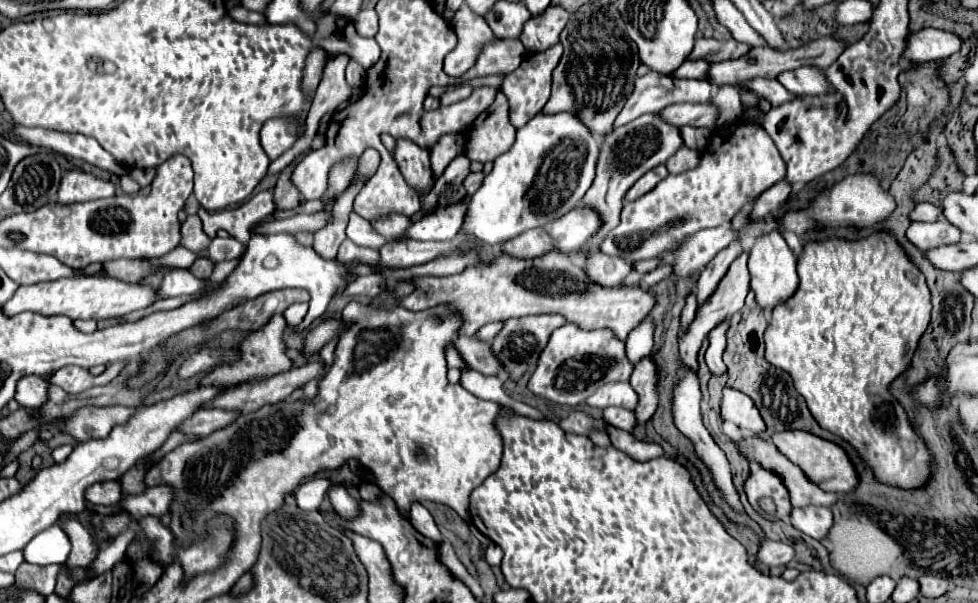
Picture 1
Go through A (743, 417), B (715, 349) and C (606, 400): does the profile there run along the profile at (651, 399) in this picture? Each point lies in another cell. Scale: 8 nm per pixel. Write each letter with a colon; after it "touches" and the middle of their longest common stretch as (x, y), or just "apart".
A: apart
B: apart
C: touches (636, 392)

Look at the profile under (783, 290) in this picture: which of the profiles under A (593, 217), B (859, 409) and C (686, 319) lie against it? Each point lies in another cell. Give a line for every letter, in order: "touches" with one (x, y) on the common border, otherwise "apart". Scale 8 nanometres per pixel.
A: apart
B: touches (794, 293)
C: apart

